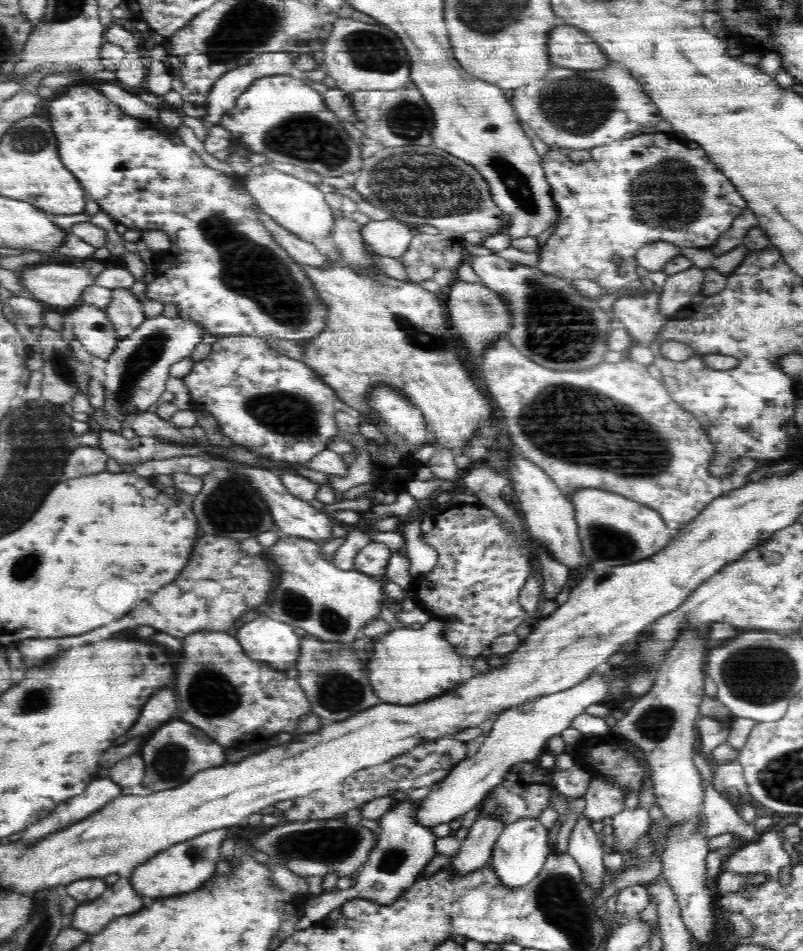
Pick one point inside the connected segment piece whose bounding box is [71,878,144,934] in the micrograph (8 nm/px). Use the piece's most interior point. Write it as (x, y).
(120, 899)

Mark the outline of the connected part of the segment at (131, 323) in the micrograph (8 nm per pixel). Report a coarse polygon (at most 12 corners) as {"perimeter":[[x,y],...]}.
{"perimeter":[[113,288],[103,309],[118,340],[130,336],[146,318],[130,288]]}

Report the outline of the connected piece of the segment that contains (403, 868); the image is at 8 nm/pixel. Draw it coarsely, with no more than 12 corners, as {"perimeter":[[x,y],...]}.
{"perimeter":[[417,798],[376,819],[380,838],[356,884],[304,900],[306,929],[348,900],[394,904],[436,852]]}

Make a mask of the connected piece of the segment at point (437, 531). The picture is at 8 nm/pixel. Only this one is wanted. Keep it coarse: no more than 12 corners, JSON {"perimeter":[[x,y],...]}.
{"perimeter":[[486,506],[437,512],[405,592],[480,658],[532,620],[522,541]]}

